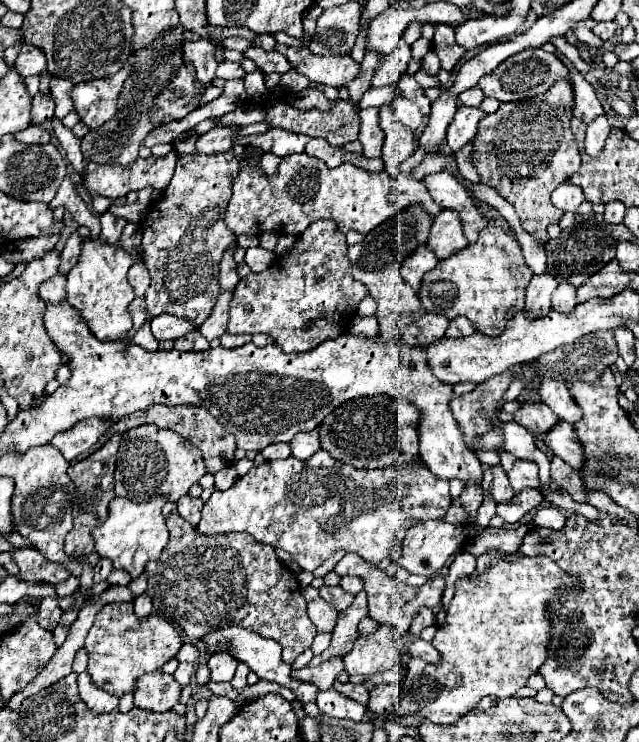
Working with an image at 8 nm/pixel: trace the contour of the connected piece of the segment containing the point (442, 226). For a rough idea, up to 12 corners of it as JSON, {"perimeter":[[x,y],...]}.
{"perimeter":[[455,210],[433,220],[427,244],[439,260],[469,244]]}

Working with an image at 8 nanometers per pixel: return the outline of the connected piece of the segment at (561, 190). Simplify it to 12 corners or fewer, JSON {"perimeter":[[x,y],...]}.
{"perimeter":[[557,186],[551,202],[563,212],[575,212],[585,196],[579,186]]}

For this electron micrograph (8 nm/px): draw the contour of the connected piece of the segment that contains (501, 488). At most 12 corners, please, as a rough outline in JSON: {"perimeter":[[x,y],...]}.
{"perimeter":[[493,466],[495,502],[509,502],[515,494],[501,466]]}

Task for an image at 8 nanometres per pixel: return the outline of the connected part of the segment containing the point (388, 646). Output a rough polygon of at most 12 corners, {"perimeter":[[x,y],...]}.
{"perimeter":[[391,626],[359,634],[343,656],[347,674],[375,674],[397,664]]}

